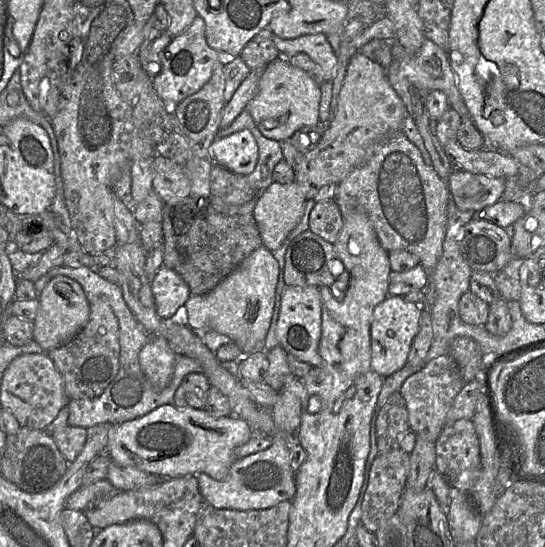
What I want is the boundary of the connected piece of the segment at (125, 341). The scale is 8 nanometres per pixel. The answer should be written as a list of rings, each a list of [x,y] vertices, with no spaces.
[[[55,267],[34,283],[37,296],[41,294],[49,281],[57,276],[65,276],[78,282],[89,303],[100,298],[105,300],[115,314],[119,325],[119,369],[104,392],[93,399],[71,399],[68,403],[68,425],[89,429],[100,423],[122,424],[141,418],[154,409],[172,404],[176,390],[183,378],[192,372],[202,372],[200,364],[187,356],[176,356],[173,376],[170,383],[161,391],[155,391],[147,383],[139,364],[139,353],[150,340],[150,335],[141,327],[126,305],[120,286],[102,278],[88,267]]]

